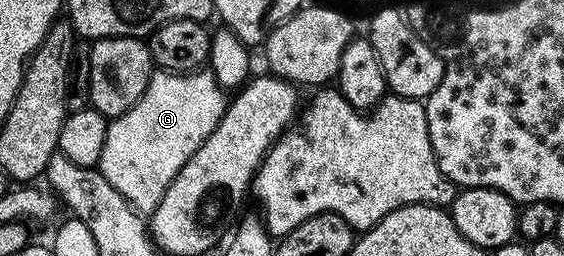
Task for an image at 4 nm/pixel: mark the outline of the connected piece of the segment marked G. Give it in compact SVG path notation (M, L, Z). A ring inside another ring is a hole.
M162 69L152 72L150 83L145 93L138 99L137 105L108 122L106 141L102 146L97 169L122 196L125 196L135 210L140 214L149 215L155 211L156 205L164 196L165 189L175 179L176 173L180 171L185 161L220 123L229 102L228 96L225 95L224 88L209 69L185 74Z

